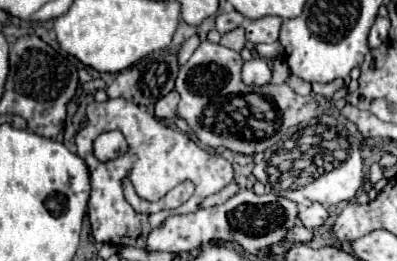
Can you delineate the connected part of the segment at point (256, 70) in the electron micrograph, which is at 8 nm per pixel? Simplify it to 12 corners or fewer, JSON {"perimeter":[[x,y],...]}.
{"perimeter":[[262,57],[244,63],[242,81],[250,87],[270,83],[272,71]]}

